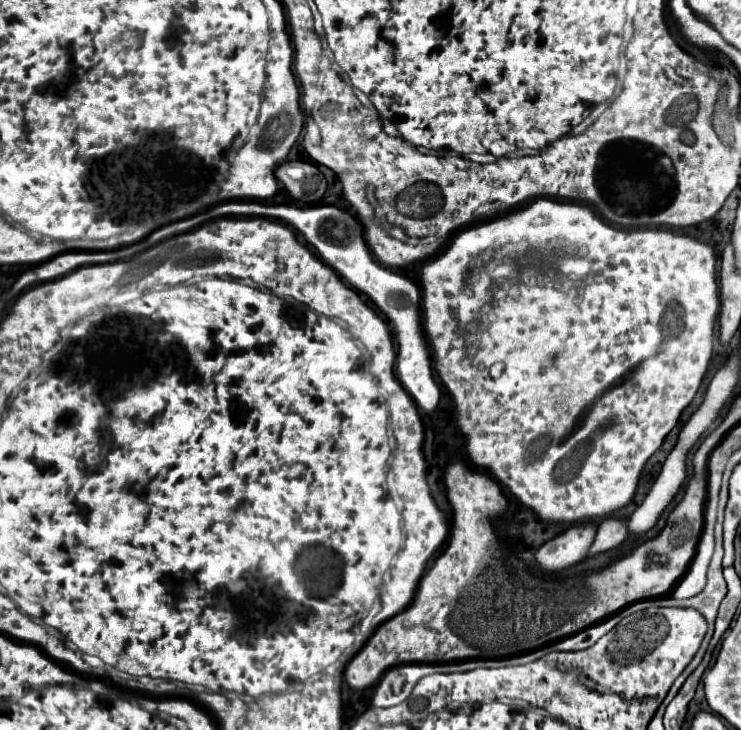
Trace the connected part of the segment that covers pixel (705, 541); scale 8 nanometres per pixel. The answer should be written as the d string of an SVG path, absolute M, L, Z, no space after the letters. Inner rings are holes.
M703 530L699 544L697 544L695 558L691 560L683 578L677 582L673 590L673 598L691 598L705 588L705 574L707 574L711 556L713 556L713 532Z

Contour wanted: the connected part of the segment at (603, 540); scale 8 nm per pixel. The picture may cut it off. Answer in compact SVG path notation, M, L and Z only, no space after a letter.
M605 518L597 530L597 538L589 550L589 554L599 554L619 546L629 534L627 518Z

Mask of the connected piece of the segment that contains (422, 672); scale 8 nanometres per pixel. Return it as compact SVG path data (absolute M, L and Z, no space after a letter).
M473 660L467 662L449 662L449 664L399 664L389 668L385 676L375 686L371 706L375 708L391 708L405 702L413 690L413 686L427 674L433 672L467 672L473 670Z

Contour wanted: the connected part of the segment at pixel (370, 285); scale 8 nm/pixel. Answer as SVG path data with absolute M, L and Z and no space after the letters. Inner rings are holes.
M243 200L243 202L223 202L223 204L217 204L217 206L201 212L201 214L195 214L195 216L171 222L167 226L161 226L155 232L151 232L145 240L141 240L137 244L131 244L131 246L125 246L125 248L117 248L117 250L109 250L109 252L65 252L65 254L59 254L53 260L47 260L45 264L35 266L35 284L57 280L57 278L73 272L75 268L81 268L81 266L87 266L87 264L105 264L105 262L115 262L115 260L127 260L127 258L131 258L131 256L135 256L135 254L139 254L139 252L159 244L165 238L183 234L183 232L187 232L187 230L191 230L195 226L201 226L201 224L205 224L205 222L209 222L213 218L221 218L221 216L265 216L265 218L281 220L287 226L295 228L297 232L301 232L305 236L305 240L311 246L315 246L317 256L327 266L331 266L355 290L365 292L367 296L371 296L371 300L379 306L379 310L391 320L393 328L395 328L397 344L399 344L399 348L397 348L397 374L399 374L399 382L411 394L411 398L417 402L417 406L421 410L425 410L425 412L435 410L435 406L439 402L439 386L433 380L429 348L427 348L427 340L425 340L425 334L423 334L423 328L421 328L421 308L419 308L421 306L421 292L419 292L419 288L409 278L405 278L401 274L395 274L393 270L389 270L389 268L385 268L385 266L375 262L375 258L371 256L371 252L369 252L369 248L365 244L361 222L353 214L349 214L347 210L341 210L337 206L305 206L305 208L299 208L299 206L285 206L285 204L261 204L261 202L249 202L249 200ZM329 220L347 226L349 236L347 236L345 244L337 244L337 240L329 240L327 236L323 236L323 232L321 232L323 226L321 224L329 222Z

